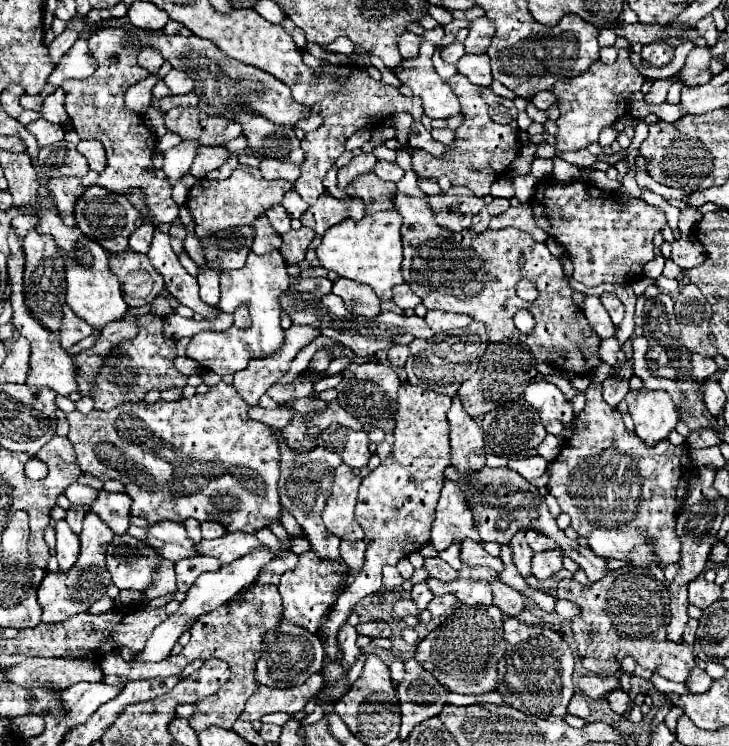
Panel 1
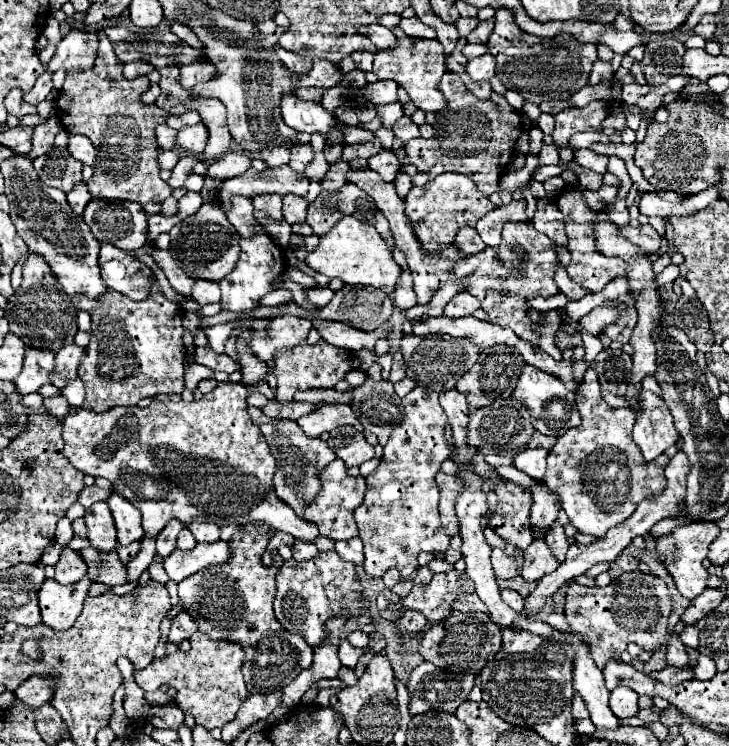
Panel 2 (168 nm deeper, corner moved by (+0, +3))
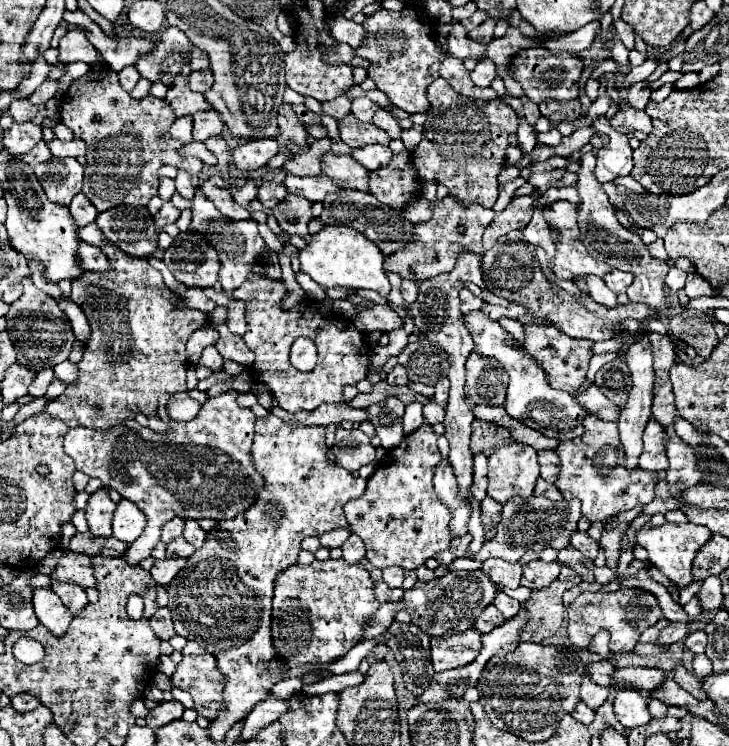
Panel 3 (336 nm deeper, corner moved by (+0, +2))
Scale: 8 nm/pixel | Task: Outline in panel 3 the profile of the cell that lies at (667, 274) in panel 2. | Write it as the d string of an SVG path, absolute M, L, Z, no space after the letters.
M672 266L666 274L666 286L674 292L682 290L684 288L684 282L686 282L686 272L684 270L678 270L676 266Z

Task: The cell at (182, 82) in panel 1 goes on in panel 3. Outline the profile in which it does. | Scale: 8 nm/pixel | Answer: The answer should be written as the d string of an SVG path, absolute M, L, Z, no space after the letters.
M194 70L188 76L188 86L194 92L206 92L212 86L212 80L214 80L214 76L210 70Z

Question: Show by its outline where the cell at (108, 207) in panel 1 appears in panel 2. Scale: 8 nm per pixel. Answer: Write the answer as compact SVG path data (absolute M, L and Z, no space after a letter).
M94 199L84 211L84 221L100 243L112 243L122 251L136 251L148 243L148 219L140 203Z

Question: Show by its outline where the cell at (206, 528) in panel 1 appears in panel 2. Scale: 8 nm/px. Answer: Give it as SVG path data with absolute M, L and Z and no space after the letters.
M190 523L186 525L198 543L214 543L220 539L220 527L216 523Z

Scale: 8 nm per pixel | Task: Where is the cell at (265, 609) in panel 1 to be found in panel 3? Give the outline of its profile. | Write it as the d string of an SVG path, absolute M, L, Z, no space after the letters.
M188 642L182 650L184 658L180 664L176 664L176 670L172 674L172 684L180 690L186 690L194 698L194 708L200 716L206 720L216 720L220 710L224 710L224 686L226 686L226 676L218 670L216 656L204 650L198 642Z

